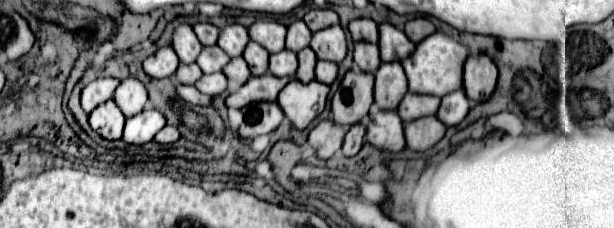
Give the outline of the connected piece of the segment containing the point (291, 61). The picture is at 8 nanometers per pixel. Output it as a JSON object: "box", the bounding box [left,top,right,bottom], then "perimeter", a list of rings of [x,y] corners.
{"box":[269,51,297,77],"perimeter":[[[279,51],[269,57],[269,73],[275,77],[295,77],[297,71],[297,55],[293,51]]]}

